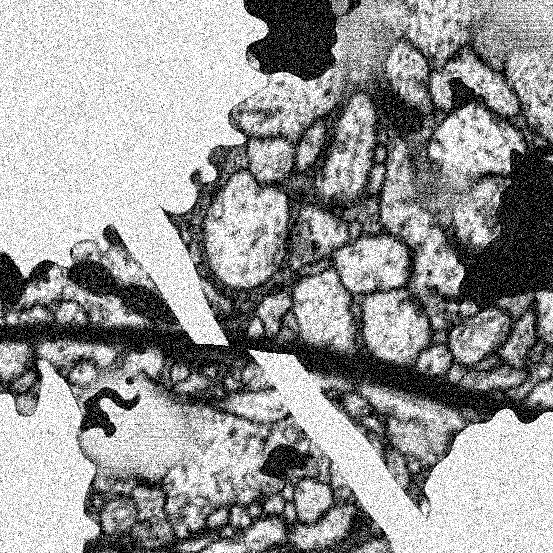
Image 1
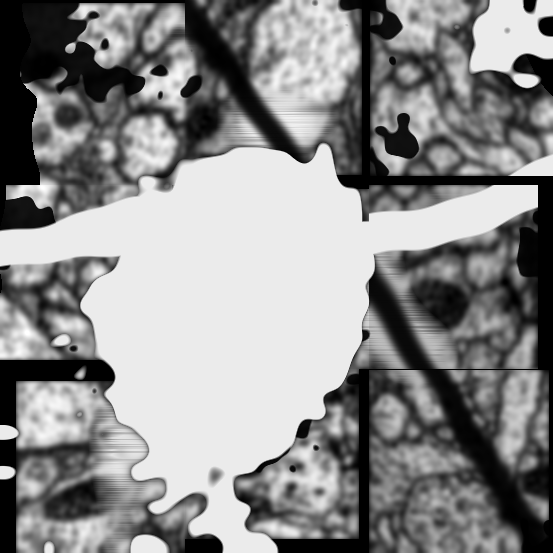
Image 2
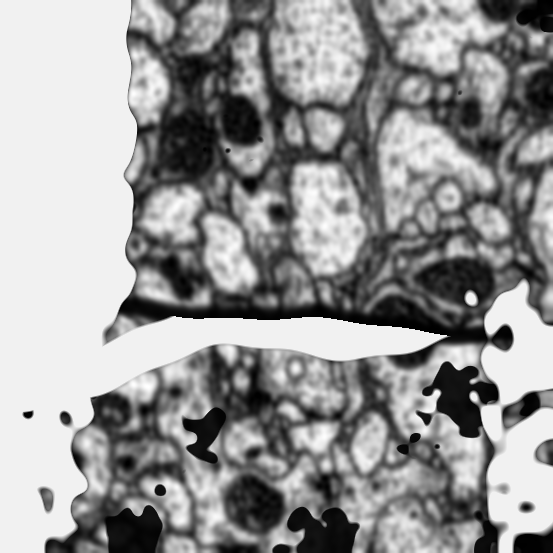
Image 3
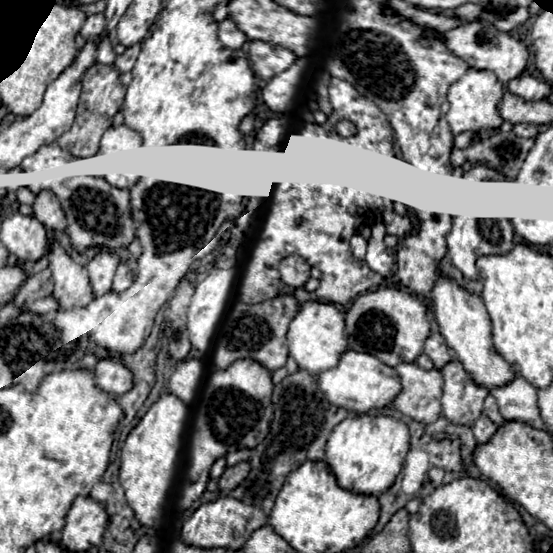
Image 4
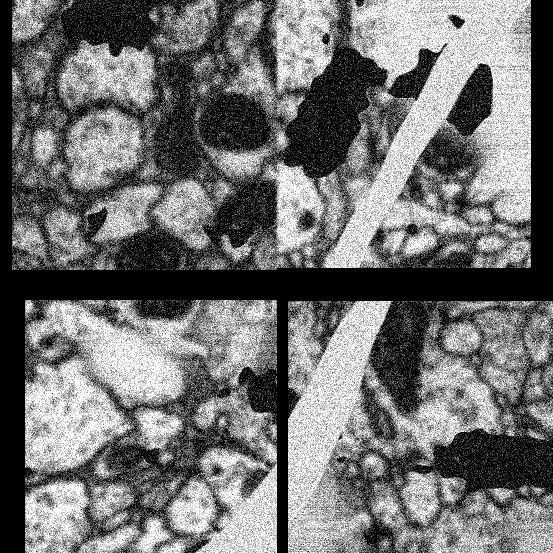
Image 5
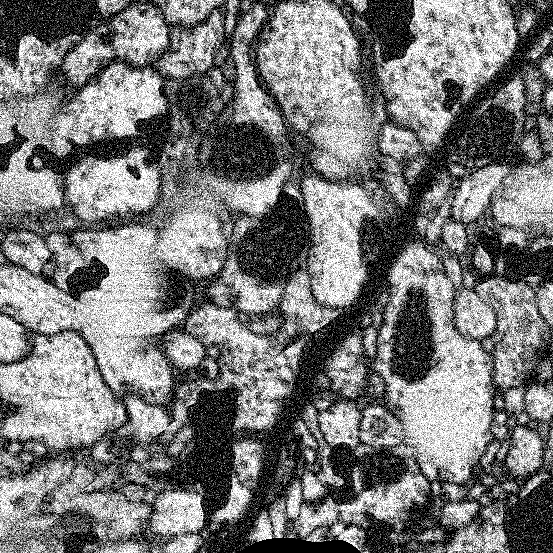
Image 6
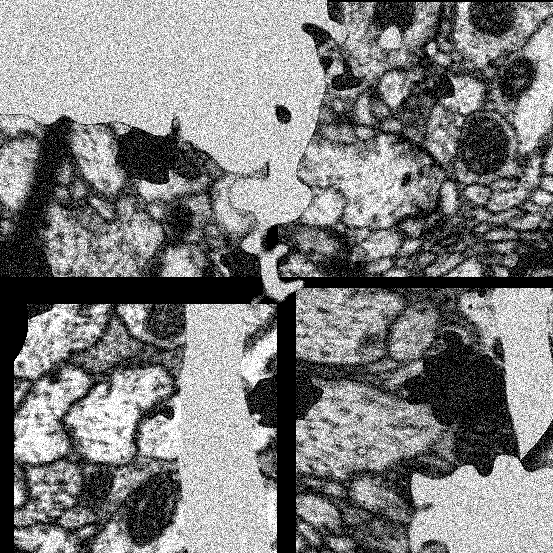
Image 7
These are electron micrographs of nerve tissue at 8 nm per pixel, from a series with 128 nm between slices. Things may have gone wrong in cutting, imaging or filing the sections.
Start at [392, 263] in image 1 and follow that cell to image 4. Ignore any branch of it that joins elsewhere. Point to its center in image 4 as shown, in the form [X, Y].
[359, 381]

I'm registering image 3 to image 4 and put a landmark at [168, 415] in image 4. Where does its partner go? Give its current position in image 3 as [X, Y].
[338, 84]

